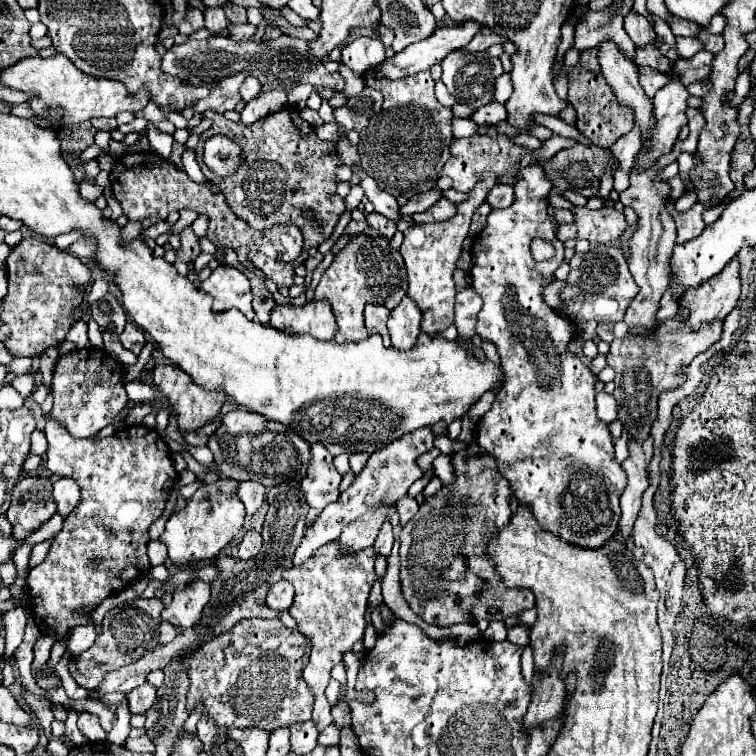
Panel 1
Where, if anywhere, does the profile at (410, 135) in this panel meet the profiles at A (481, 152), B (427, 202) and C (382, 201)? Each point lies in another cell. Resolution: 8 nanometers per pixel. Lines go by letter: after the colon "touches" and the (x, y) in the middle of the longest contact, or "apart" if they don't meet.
A: touches (449, 156)
B: touches (422, 191)
C: touches (375, 181)

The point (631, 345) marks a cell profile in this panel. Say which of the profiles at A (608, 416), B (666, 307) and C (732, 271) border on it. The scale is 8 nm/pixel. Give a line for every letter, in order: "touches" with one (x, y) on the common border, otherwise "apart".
A: touches (616, 405)
B: touches (665, 319)
C: touches (702, 323)

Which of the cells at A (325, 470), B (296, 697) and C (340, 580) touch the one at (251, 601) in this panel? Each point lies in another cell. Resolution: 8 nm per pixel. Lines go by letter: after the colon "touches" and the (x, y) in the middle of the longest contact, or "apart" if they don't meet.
A: touches (303, 496)
B: touches (238, 623)
C: touches (283, 570)

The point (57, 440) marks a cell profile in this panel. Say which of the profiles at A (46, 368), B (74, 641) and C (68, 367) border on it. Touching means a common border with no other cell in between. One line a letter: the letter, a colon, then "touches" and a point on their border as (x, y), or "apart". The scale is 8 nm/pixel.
A: apart
B: touches (78, 625)
C: touches (68, 431)

